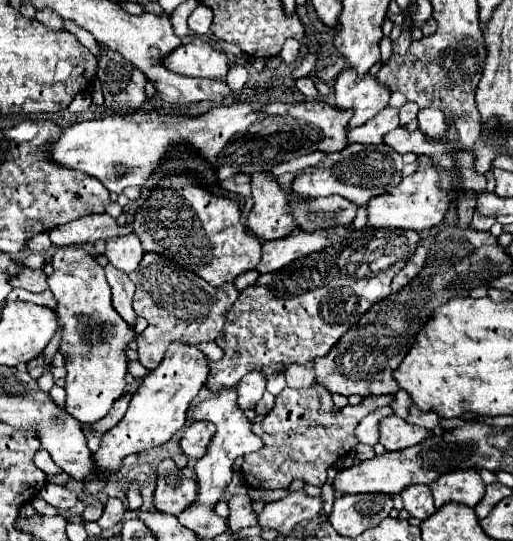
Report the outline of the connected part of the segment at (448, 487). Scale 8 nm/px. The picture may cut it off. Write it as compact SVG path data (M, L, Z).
M452 471L432 483L430 491L438 509L446 503L462 503L468 507L476 507L486 493L486 485L478 471Z

